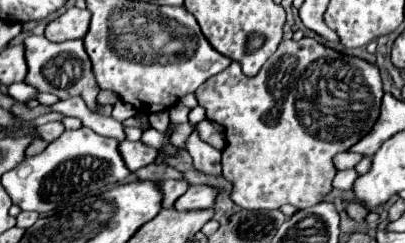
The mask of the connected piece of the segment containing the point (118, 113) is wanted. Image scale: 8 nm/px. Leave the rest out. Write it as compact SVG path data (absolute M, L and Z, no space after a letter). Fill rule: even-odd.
M120 99L113 107L112 116L116 120L123 122L124 120L134 116L136 112L137 109Z

